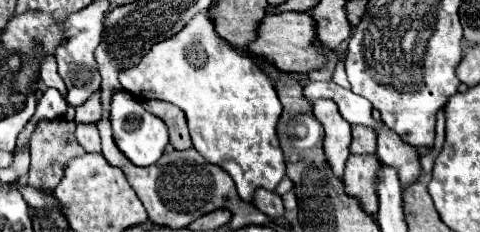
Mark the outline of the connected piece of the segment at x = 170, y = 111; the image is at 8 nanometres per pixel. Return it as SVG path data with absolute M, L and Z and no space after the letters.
M146 99L142 101L142 107L146 111L150 111L152 115L160 117L170 131L170 143L176 149L190 149L192 147L192 139L188 135L188 123L186 123L186 115L180 107L166 103L166 101L158 101L158 99Z

